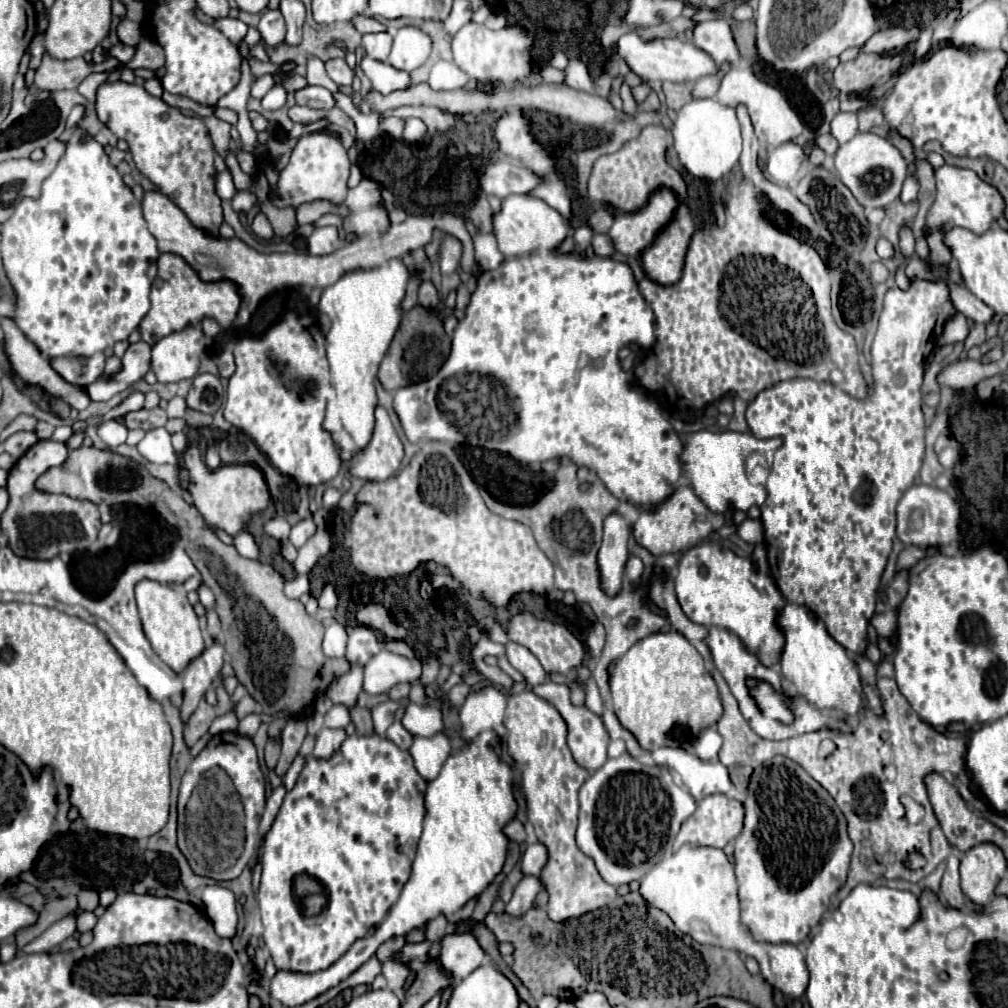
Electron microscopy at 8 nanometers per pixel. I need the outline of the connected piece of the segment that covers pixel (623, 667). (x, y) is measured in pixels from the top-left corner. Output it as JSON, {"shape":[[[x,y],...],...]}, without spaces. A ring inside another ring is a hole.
{"shape":[[[673,630],[639,640],[619,658],[619,662],[611,668],[611,696],[619,722],[635,734],[643,750],[657,750],[661,746],[689,750],[697,736],[705,728],[717,724],[723,714],[717,684],[705,666],[705,658],[689,640],[685,640],[685,636]]]}

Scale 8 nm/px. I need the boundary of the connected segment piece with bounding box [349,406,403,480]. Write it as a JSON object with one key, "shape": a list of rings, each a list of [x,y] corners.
{"shape":[[[385,408],[375,410],[375,430],[369,446],[351,460],[349,472],[363,480],[387,480],[391,478],[403,460],[403,444],[389,420]]]}

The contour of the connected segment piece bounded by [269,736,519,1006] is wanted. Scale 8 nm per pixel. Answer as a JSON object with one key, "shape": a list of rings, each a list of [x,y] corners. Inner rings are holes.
{"shape":[[[477,736],[463,746],[455,746],[439,776],[427,786],[423,834],[413,860],[411,876],[403,886],[399,900],[385,914],[373,936],[363,936],[357,940],[327,970],[315,974],[285,970],[277,972],[269,986],[271,998],[285,1006],[305,1004],[353,974],[375,954],[379,944],[385,940],[393,936],[405,936],[413,928],[423,928],[439,914],[449,916],[469,898],[479,896],[483,888],[495,880],[505,862],[509,840],[501,830],[517,810],[513,798],[515,780],[519,780],[519,772],[513,766],[497,760],[483,736]]]}

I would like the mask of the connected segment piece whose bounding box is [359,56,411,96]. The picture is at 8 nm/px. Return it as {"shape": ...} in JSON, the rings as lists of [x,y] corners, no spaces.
{"shape":[[[365,56],[359,66],[363,68],[363,72],[373,82],[373,88],[383,96],[387,96],[395,90],[405,90],[411,86],[411,76],[407,72],[395,70],[387,62],[377,62],[377,60],[371,60]]]}

